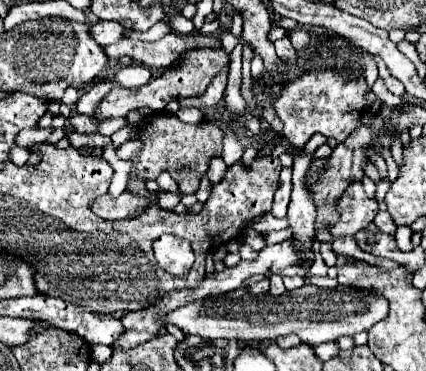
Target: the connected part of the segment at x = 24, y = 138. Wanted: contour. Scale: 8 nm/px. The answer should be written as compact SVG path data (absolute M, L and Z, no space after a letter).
M50 127L46 129L25 128L18 134L16 143L18 146L27 147L32 144L44 142L52 132L53 130Z

